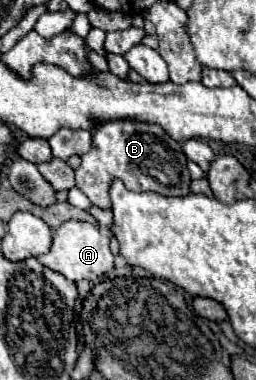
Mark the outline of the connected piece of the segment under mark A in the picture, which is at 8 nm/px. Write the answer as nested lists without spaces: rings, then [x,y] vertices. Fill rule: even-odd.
[[[69,220],[55,230],[51,250],[39,256],[37,260],[43,266],[63,274],[67,280],[73,280],[73,282],[83,278],[95,280],[113,268],[113,254],[109,250],[109,240],[111,240],[111,234],[93,224],[81,222],[81,220]]]

